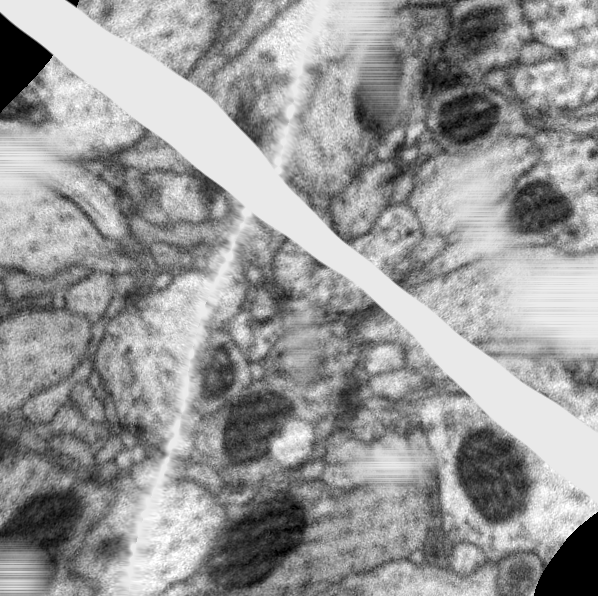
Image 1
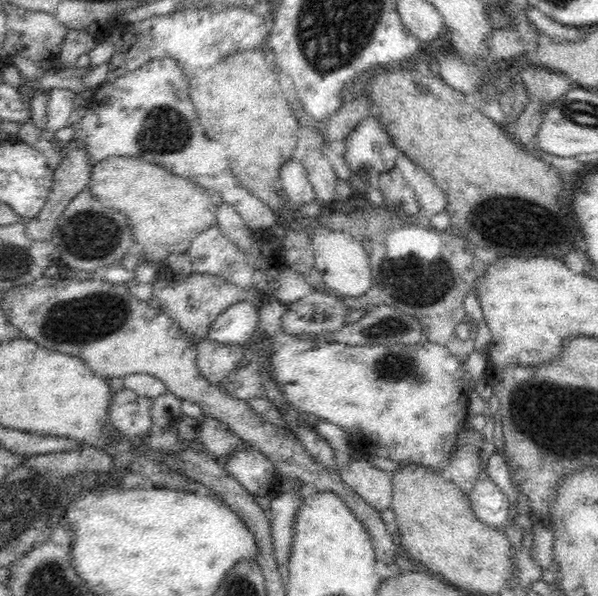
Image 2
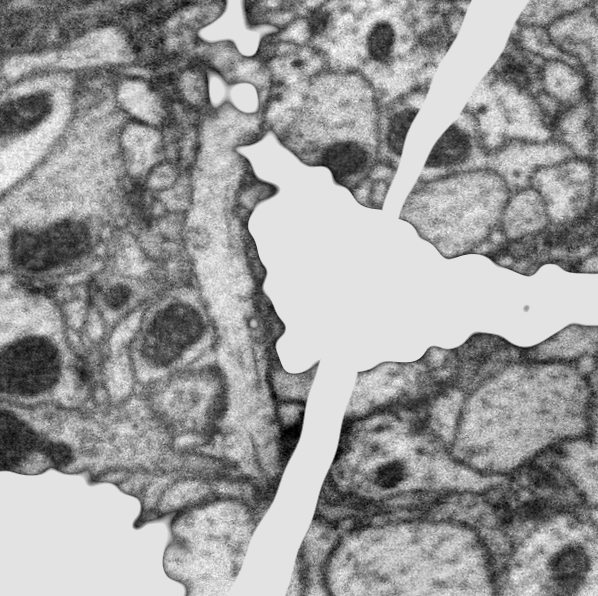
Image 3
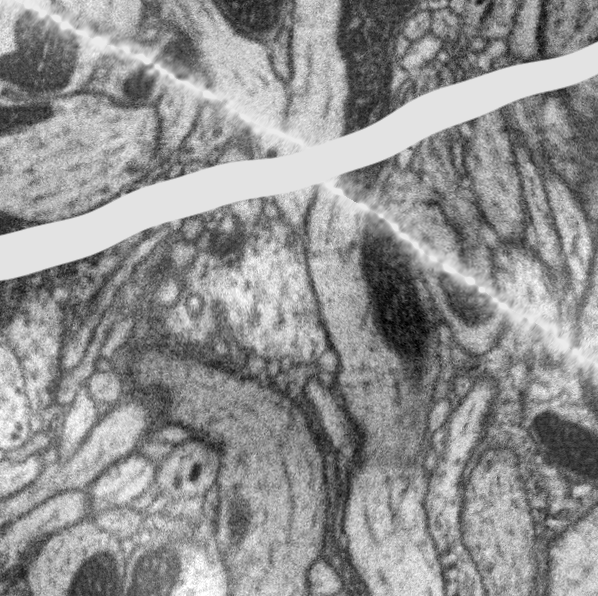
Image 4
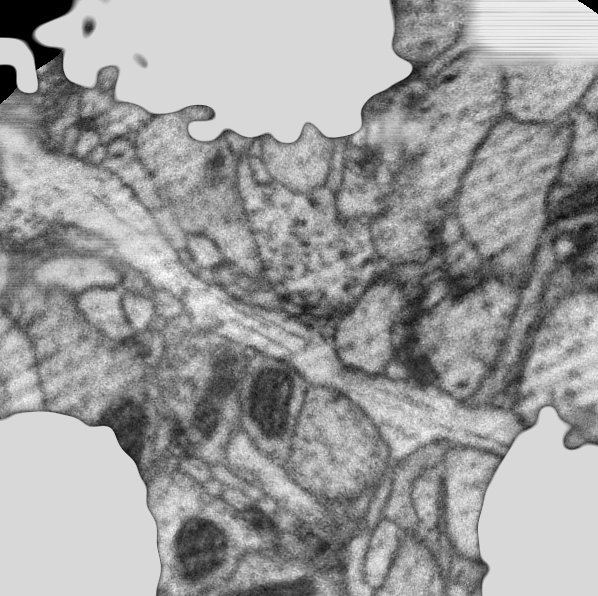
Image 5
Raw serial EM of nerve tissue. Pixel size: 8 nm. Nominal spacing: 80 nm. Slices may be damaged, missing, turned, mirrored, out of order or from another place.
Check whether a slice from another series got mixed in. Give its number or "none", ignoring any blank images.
4

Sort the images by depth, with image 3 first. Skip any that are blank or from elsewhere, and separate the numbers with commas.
3, 5, 1, 2

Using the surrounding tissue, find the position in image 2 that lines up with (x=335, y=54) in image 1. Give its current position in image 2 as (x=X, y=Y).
(x=86, y=369)

